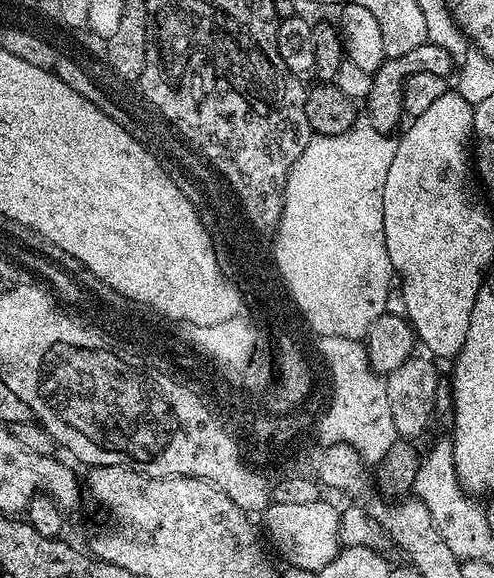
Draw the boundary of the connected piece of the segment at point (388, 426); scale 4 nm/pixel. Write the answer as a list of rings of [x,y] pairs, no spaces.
[[[318,337],[318,349],[332,377],[332,399],[316,423],[321,446],[344,443],[354,447],[363,459],[379,461],[398,440],[391,405],[388,404],[386,380],[370,361],[369,348],[359,339]]]

